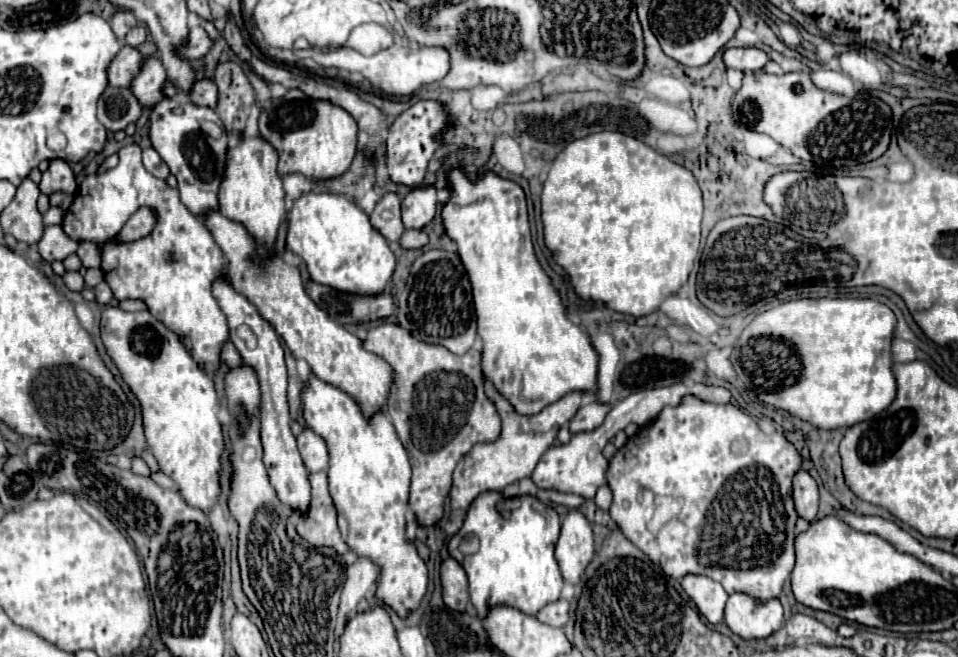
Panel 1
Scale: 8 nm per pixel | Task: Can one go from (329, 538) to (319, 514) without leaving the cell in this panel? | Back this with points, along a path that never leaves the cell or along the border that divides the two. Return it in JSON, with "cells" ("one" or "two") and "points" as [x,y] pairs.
{"cells":"one","points":[[327,526]]}

